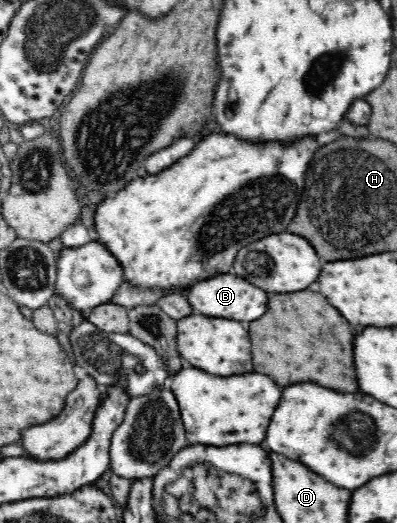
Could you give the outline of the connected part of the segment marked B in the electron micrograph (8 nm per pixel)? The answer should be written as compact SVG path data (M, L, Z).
M220 274L214 276L210 280L198 282L190 288L188 292L188 302L190 306L204 314L204 316L212 316L212 318L228 318L228 320L238 320L238 322L252 322L256 318L260 318L266 312L266 304L268 304L268 296L264 290L252 286L250 282L246 282L240 276L234 274Z

